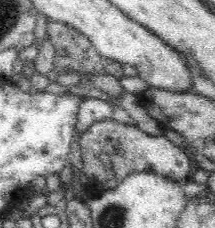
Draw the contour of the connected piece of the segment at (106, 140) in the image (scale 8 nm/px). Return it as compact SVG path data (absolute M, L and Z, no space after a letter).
M113 119L93 122L87 130L81 132L80 152L84 168L83 176L89 181L89 188L111 190L123 178L135 172L149 172L171 180L181 182L195 169L180 147L173 145L163 134L148 135L135 124L127 125Z

